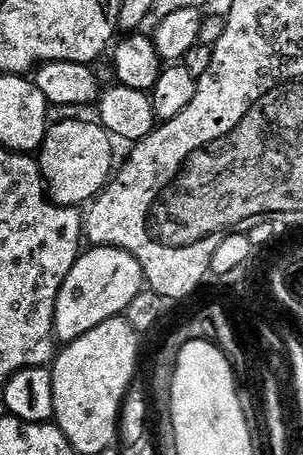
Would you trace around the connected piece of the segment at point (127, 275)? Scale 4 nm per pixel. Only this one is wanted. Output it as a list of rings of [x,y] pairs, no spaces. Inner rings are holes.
[[[93,247],[78,255],[77,264],[67,273],[67,281],[63,281],[55,301],[53,333],[56,342],[61,345],[73,343],[83,337],[83,333],[103,325],[103,321],[124,316],[131,301],[135,301],[145,286],[143,269],[130,251]]]

